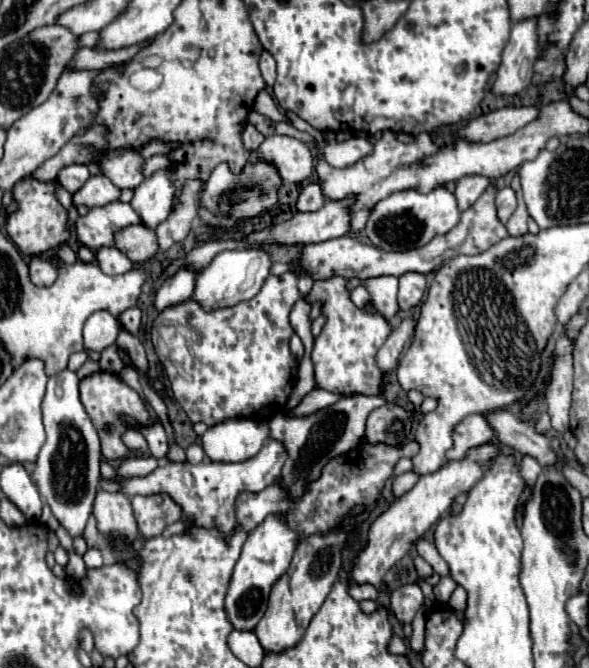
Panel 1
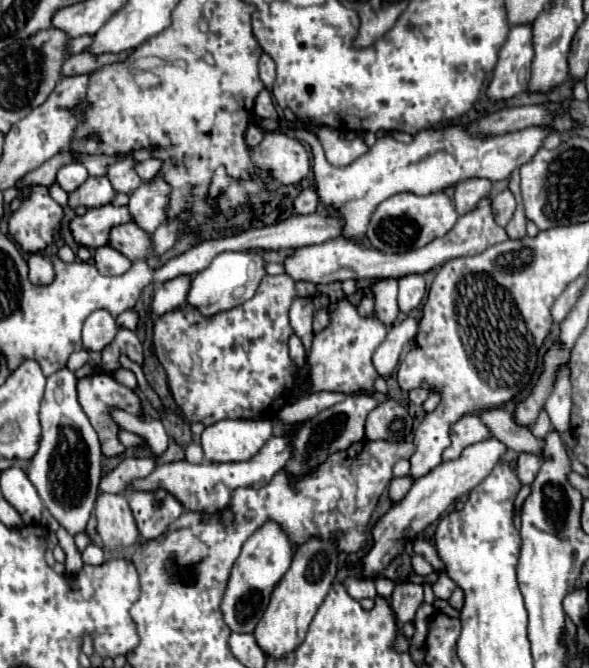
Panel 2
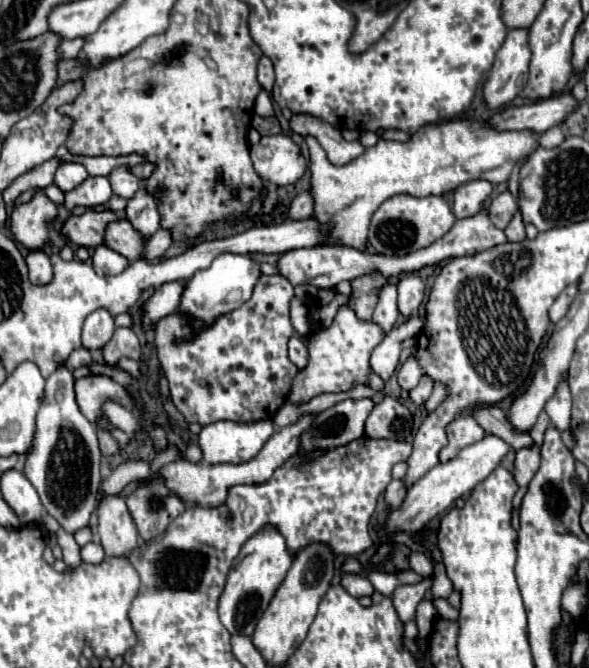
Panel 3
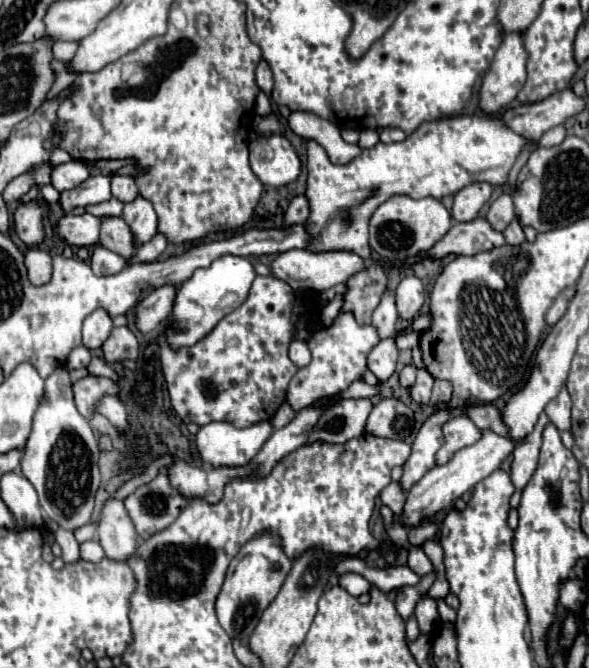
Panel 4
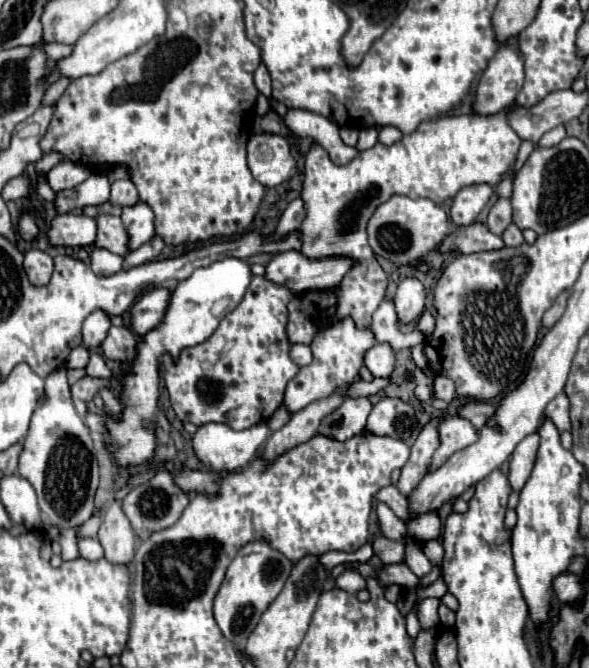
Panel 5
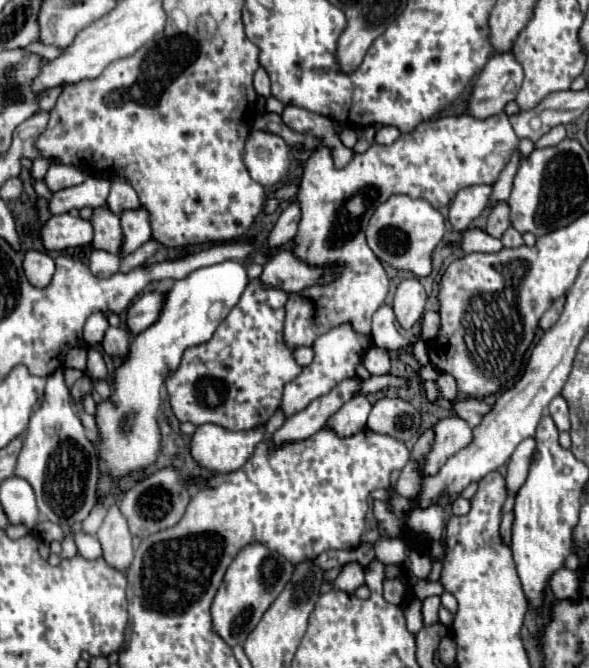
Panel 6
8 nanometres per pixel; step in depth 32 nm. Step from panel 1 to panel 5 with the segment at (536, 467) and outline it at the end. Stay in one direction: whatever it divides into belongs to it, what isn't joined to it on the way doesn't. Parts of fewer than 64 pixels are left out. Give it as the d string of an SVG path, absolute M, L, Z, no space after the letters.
M536 430L534 434L526 436L516 446L516 450L512 454L508 480L510 480L510 484L512 484L512 488L516 492L526 484L526 480L532 474L532 468L534 468L534 462L536 462L536 454L538 454L538 444L540 444L540 438L538 438L538 430Z

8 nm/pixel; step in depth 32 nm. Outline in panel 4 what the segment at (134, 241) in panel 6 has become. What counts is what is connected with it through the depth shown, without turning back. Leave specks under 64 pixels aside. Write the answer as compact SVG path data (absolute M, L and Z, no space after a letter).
M140 194L136 196L136 200L132 200L124 206L122 218L130 224L132 232L136 232L136 236L140 236L140 244L148 242L158 232L156 210L154 210L152 202L142 198Z

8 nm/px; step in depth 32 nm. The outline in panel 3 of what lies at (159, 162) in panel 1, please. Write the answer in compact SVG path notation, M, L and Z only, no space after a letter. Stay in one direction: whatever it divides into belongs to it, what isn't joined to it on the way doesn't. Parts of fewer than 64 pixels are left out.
M140 162L140 164L132 166L132 172L136 172L136 176L140 176L140 180L142 178L150 178L154 170L156 170L154 162Z

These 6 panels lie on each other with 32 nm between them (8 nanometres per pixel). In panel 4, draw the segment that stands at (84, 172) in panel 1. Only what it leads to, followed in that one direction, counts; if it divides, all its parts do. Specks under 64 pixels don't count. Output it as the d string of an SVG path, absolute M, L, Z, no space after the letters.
M68 162L68 164L60 164L54 168L52 172L52 186L60 192L64 190L72 190L78 184L82 184L86 178L90 176L88 168L82 162Z

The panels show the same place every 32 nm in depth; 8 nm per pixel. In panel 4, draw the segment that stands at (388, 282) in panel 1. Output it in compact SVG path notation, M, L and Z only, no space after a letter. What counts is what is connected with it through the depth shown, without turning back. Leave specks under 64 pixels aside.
M386 288L382 294L382 300L378 304L378 308L374 310L372 316L372 324L378 328L380 338L388 338L396 334L396 320L398 320L398 312L396 312L396 294L394 290Z

